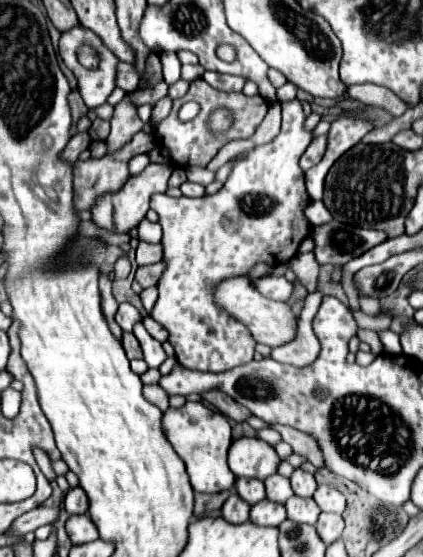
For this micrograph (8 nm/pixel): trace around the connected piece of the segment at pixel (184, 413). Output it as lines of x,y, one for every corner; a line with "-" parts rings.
186,402
180,410
168,408
162,420
164,420
164,432
170,444
174,446
176,454
184,460
188,468
188,476
190,476
190,484
194,492
218,494
218,492
228,492
234,488
236,478
232,476
226,462
226,454
232,444
230,424
226,416
206,408
200,402

